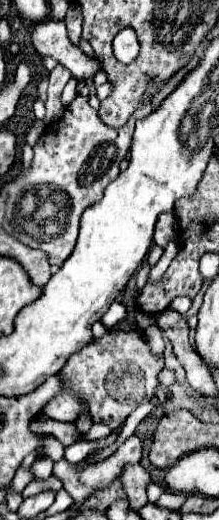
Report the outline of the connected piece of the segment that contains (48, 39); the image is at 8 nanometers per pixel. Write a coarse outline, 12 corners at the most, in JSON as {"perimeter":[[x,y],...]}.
{"perimeter":[[64,20],[33,26],[41,56],[63,64],[77,80],[93,80],[103,64],[71,44]]}

